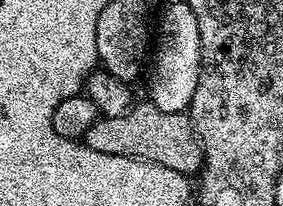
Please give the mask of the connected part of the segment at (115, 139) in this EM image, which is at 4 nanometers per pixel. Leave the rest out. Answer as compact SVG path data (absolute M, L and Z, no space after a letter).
M151 102L133 103L122 114L117 116L100 116L86 130L82 143L98 154L125 156L135 160L154 162L158 166L170 166L184 176L191 177L204 167L204 147L192 124L191 115L170 110L158 110Z

